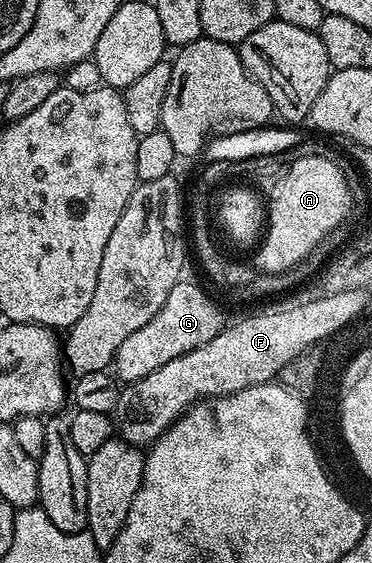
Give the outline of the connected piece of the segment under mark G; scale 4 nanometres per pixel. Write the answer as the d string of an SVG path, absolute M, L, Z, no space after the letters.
M180 282L169 290L169 298L165 298L165 306L141 326L125 342L121 342L121 350L117 350L113 361L113 372L124 385L145 378L145 374L153 374L153 370L161 370L165 362L173 362L173 358L181 358L181 354L189 354L189 350L197 350L197 346L205 346L225 326L223 312L195 284Z

